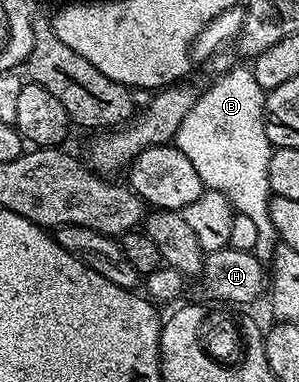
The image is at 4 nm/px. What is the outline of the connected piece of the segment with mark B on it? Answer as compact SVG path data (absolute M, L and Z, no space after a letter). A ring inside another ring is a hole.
M249 67L234 68L226 72L207 92L203 91L192 110L180 122L180 130L176 137L176 146L192 162L196 174L200 174L200 182L206 184L207 189L212 192L219 192L228 198L228 202L234 207L235 212L248 214L252 222L260 229L256 237L256 246L253 254L257 260L270 262L274 259L274 249L280 241L276 234L276 226L272 226L270 217L270 197L272 195L268 186L268 162L272 146L268 142L264 114L266 113L266 92L256 82L253 71Z

